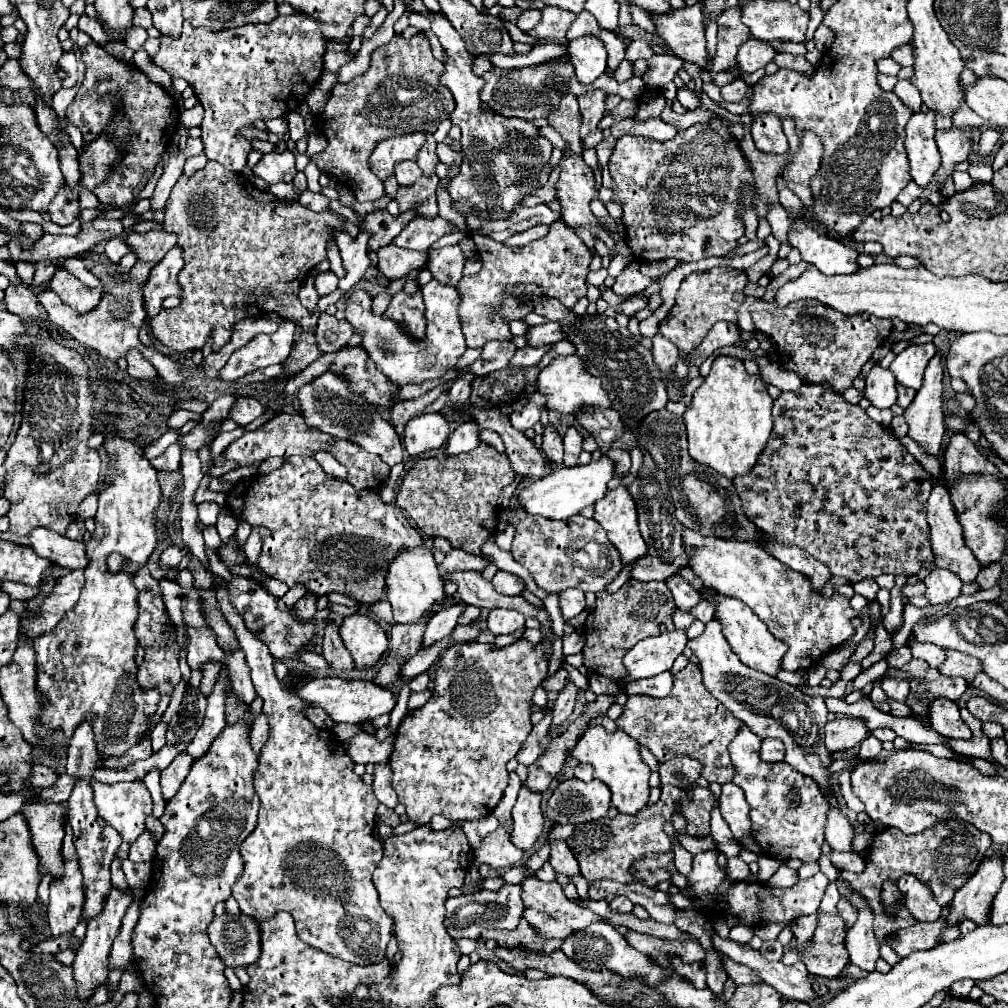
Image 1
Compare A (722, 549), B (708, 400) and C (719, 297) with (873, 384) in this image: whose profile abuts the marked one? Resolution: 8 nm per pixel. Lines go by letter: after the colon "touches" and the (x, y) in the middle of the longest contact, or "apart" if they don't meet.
A: apart
B: apart
C: apart

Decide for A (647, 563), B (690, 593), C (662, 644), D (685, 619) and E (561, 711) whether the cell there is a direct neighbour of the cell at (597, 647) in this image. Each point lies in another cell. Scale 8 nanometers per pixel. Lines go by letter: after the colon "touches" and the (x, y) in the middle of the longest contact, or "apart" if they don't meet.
A: touches (647, 581)
B: touches (670, 593)
C: touches (636, 643)
D: touches (672, 618)
E: apart

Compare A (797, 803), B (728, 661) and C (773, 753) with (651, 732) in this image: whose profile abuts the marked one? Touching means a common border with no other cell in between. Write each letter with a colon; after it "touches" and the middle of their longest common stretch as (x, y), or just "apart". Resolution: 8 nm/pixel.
A: touches (729, 754)
B: touches (717, 699)
C: apart

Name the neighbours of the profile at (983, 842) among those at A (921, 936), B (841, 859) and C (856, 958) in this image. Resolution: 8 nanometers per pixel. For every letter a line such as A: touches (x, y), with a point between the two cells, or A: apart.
A: touches (903, 928)
B: touches (857, 873)
C: touches (868, 905)

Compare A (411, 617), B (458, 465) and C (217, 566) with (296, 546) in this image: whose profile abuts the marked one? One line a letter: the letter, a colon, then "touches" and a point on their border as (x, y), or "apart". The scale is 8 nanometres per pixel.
A: touches (392, 560)
B: touches (402, 510)
C: apart

